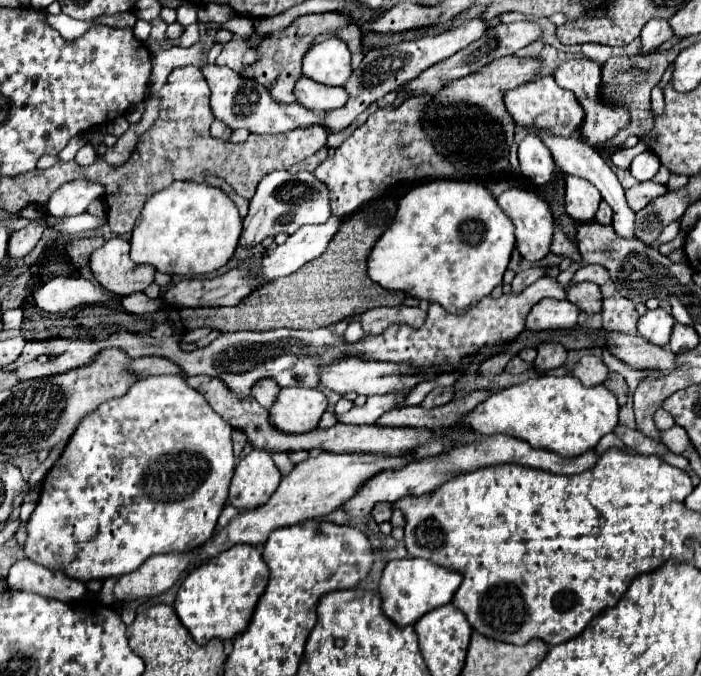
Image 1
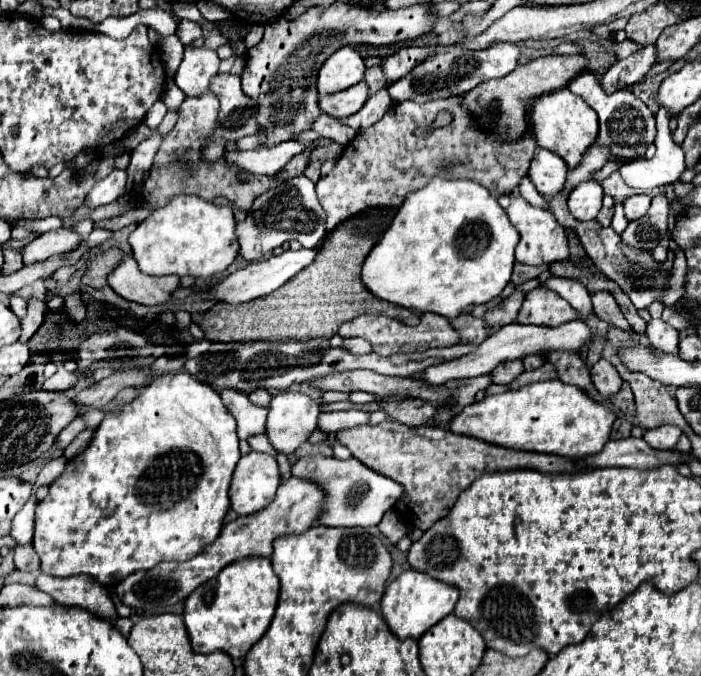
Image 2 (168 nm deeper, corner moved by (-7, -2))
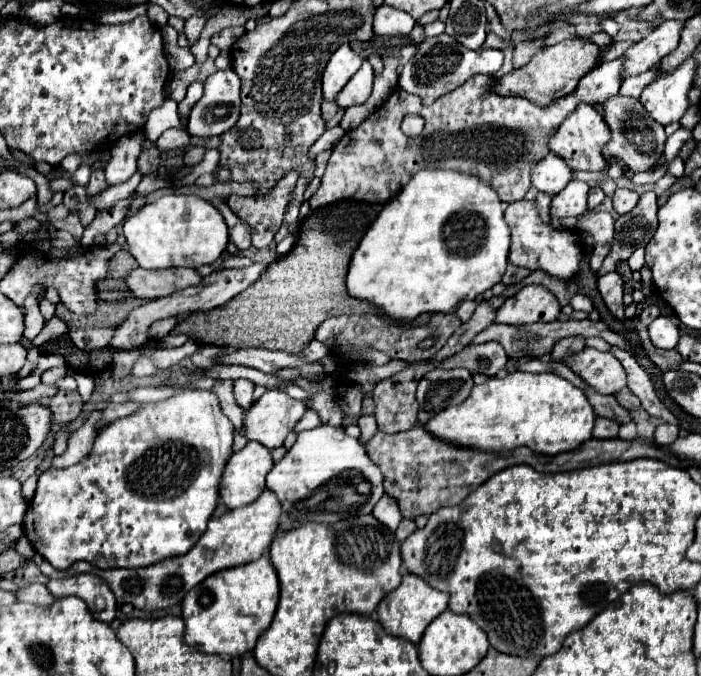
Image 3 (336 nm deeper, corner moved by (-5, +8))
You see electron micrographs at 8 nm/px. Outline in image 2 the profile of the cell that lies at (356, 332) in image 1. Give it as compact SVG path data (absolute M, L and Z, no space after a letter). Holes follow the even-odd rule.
M344 338L344 344L342 344L342 346L348 348L348 350L350 350L352 354L356 354L356 356L362 356L362 354L372 352L370 342L364 340L364 338Z

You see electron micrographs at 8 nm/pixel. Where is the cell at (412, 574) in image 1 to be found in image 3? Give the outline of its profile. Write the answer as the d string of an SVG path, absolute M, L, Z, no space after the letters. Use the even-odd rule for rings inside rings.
M404 574L402 584L392 590L392 594L388 594L380 606L378 606L378 622L382 624L382 628L386 632L390 632L396 638L404 638L410 640L412 644L418 644L422 640L422 634L426 630L426 626L440 616L444 610L448 608L448 596L444 596L444 592L436 592L432 586L428 586L424 580L420 580L418 576L412 574Z

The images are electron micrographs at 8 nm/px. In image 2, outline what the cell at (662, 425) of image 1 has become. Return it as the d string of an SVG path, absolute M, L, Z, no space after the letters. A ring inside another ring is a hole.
M664 424L644 432L644 440L656 450L672 450L680 436L682 436L682 430L674 424Z

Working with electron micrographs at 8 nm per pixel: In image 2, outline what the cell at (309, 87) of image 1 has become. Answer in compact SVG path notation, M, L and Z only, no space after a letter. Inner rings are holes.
M364 80L358 82L356 86L348 88L348 90L318 96L320 110L334 116L334 118L338 118L338 120L358 112L364 106L366 100L368 100L368 86L366 86Z

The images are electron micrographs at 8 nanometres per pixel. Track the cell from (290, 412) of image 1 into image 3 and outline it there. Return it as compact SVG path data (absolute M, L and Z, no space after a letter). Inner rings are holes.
M266 390L248 410L244 410L242 434L264 444L268 450L280 448L288 432L306 412L306 404L290 398L282 390Z

